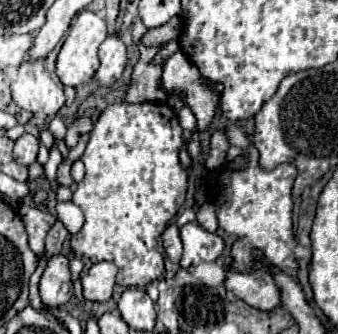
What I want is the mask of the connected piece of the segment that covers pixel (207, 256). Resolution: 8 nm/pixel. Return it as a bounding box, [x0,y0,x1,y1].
[180,222,224,268]

